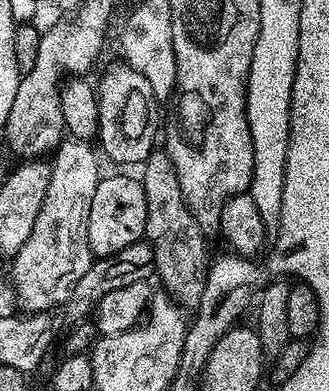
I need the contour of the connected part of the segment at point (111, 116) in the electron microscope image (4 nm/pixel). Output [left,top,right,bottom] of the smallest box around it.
[96,65,160,163]

